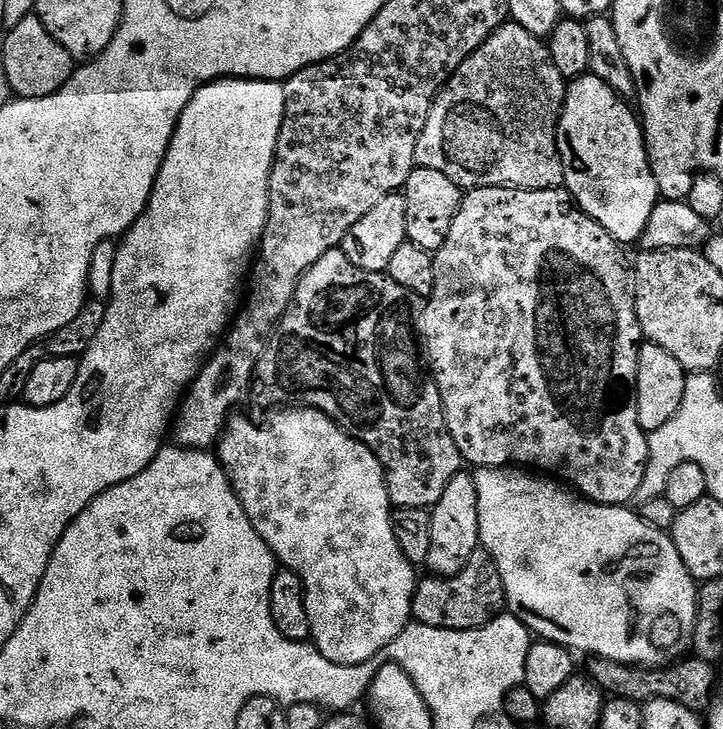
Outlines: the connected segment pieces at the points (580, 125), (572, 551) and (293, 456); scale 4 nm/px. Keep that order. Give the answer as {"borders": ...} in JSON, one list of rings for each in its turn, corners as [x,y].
{"borders":[[[[591,74],[580,76],[568,84],[568,93],[564,99],[564,109],[558,122],[556,141],[564,167],[564,187],[572,195],[576,207],[580,208],[606,234],[610,234],[621,246],[635,245],[639,241],[642,230],[646,230],[646,222],[650,222],[650,214],[661,199],[658,186],[654,182],[654,174],[650,170],[648,151],[644,145],[644,129],[637,113],[630,109],[629,101],[620,97],[602,78]]],[[[519,467],[482,468],[475,473],[478,490],[478,526],[483,551],[494,558],[498,574],[504,583],[504,602],[507,611],[524,623],[533,637],[549,640],[571,650],[573,653],[589,652],[589,657],[613,660],[623,664],[637,664],[639,668],[667,668],[668,665],[685,659],[692,646],[692,635],[696,629],[696,614],[700,610],[697,581],[686,570],[671,535],[650,526],[640,516],[639,511],[628,506],[614,504],[593,504],[591,500],[578,498],[571,487],[557,482],[544,474],[533,474]]],[[[284,406],[273,411],[269,415],[272,417],[262,421],[261,424],[255,424],[254,421],[247,420],[246,417],[240,415],[233,415],[229,419],[218,445],[218,459],[229,482],[232,483],[234,494],[240,499],[240,505],[246,510],[254,530],[264,539],[266,546],[270,546],[277,561],[294,574],[298,574],[298,578],[302,578],[306,598],[306,614],[310,614],[311,643],[315,644],[319,652],[331,664],[354,666],[373,660],[386,645],[394,642],[394,638],[398,638],[398,634],[402,634],[404,627],[412,620],[412,599],[418,583],[417,569],[410,562],[406,562],[406,554],[402,554],[402,550],[398,546],[398,538],[394,538],[394,526],[392,525],[394,509],[392,500],[388,496],[384,467],[361,440],[356,440],[350,434],[346,434],[330,417],[313,408]]]]}

